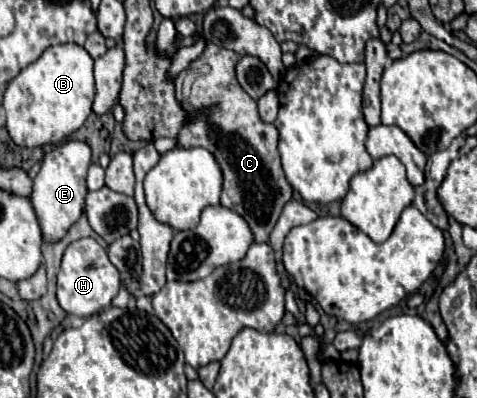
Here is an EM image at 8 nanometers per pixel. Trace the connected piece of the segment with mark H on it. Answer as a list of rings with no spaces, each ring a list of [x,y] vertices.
[[[78,239],[68,245],[58,271],[58,303],[68,315],[90,317],[102,309],[108,309],[120,287],[120,273],[110,263],[104,247],[96,239]]]

